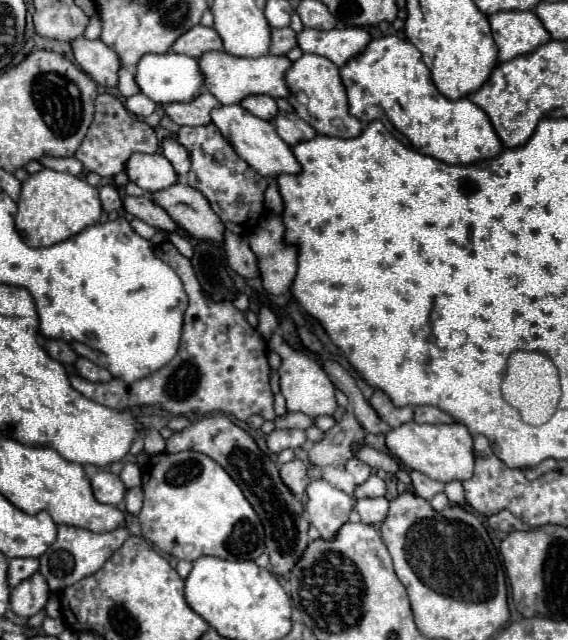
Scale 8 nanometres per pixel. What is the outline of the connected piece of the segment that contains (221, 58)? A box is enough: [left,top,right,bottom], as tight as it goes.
[200,52,292,104]

